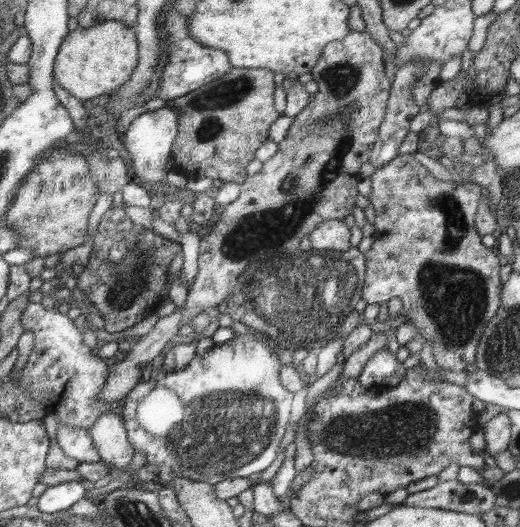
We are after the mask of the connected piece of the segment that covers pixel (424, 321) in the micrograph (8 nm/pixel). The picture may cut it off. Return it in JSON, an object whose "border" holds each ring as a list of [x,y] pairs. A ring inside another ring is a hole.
{"border":[[[401,153],[392,162],[377,168],[371,174],[371,192],[369,193],[370,205],[375,209],[375,222],[370,232],[367,243],[364,246],[364,254],[367,256],[367,275],[364,279],[364,299],[367,303],[379,303],[380,305],[389,301],[391,297],[399,297],[403,301],[402,314],[409,317],[431,343],[431,349],[437,365],[447,371],[464,371],[472,368],[469,363],[476,361],[477,346],[483,338],[485,327],[496,317],[497,310],[501,307],[500,302],[500,269],[504,260],[494,248],[483,245],[481,234],[475,225],[476,214],[479,213],[479,205],[483,199],[483,187],[475,182],[466,182],[464,185],[454,181],[442,181],[436,179],[425,166],[423,166],[414,154]]]}

